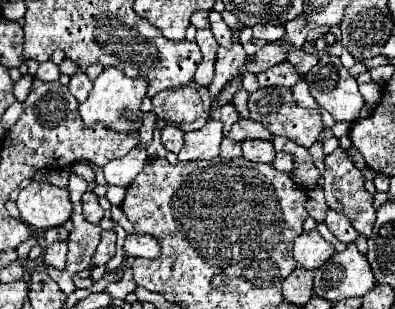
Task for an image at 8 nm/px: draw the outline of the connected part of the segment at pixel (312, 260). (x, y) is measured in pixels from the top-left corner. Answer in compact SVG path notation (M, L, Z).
M316 230L312 232L302 232L294 240L294 260L298 262L300 268L306 270L316 270L320 268L336 250L332 244L328 244Z

